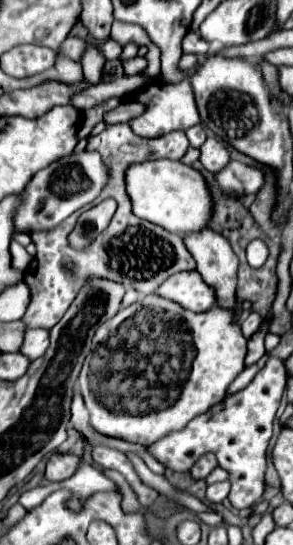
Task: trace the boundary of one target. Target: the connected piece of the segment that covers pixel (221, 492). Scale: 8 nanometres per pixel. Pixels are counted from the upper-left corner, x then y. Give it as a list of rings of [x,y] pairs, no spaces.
[[[222,481],[222,483],[214,483],[206,489],[206,499],[210,503],[222,503],[226,497],[228,497],[228,491],[230,491],[230,483],[228,481]]]

